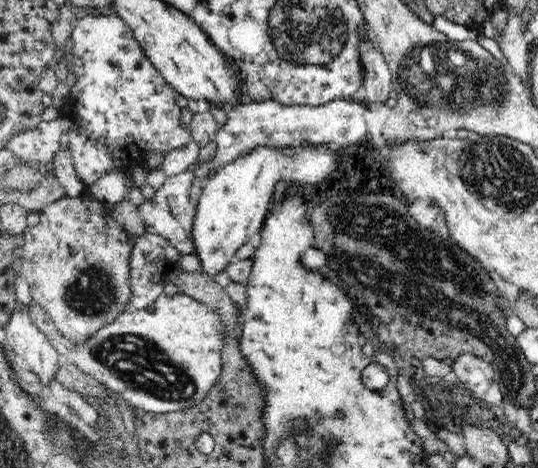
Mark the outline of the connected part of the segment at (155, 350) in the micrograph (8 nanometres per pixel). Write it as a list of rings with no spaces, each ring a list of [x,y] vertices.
[[[183,292],[172,297],[160,296],[155,310],[126,310],[110,325],[104,326],[86,345],[80,349],[61,337],[55,325],[45,318],[45,324],[33,324],[45,338],[68,357],[71,366],[78,367],[95,380],[102,382],[109,390],[121,394],[138,413],[171,413],[191,409],[207,398],[218,382],[222,372],[221,346],[223,346],[223,325],[217,311],[205,303]]]

